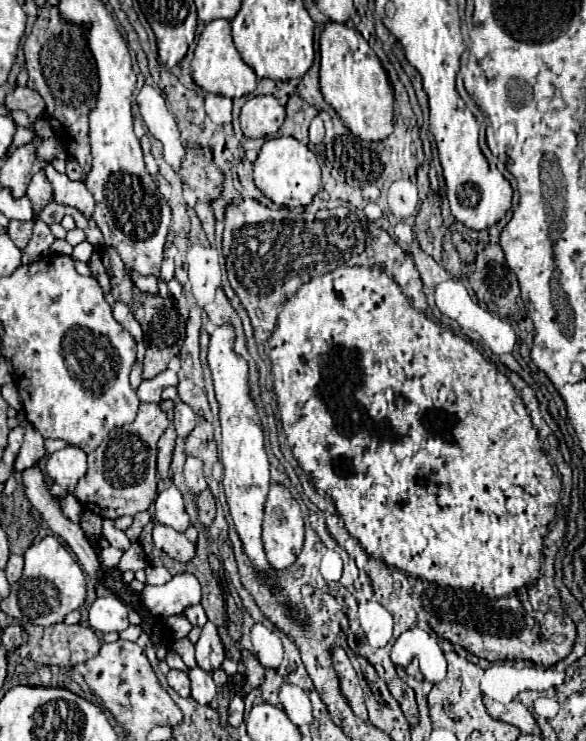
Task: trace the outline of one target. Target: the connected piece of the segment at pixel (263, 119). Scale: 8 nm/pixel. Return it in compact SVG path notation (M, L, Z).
M258 95L244 103L240 111L242 133L250 139L274 135L284 123L284 107L272 95Z

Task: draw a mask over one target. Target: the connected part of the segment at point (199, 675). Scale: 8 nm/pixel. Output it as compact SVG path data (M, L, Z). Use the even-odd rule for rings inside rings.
M200 667L190 669L188 677L190 677L190 687L192 687L192 697L198 703L208 705L216 697L216 691L218 691L216 683L212 681L212 677L206 671L202 671Z

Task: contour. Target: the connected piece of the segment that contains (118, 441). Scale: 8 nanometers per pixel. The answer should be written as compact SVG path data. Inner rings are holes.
M142 403L134 423L110 431L100 447L90 453L88 473L72 489L82 507L106 519L146 511L156 497L156 443L166 427L168 419L158 403Z

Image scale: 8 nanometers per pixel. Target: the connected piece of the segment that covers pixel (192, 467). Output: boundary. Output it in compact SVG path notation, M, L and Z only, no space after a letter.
M186 457L184 463L184 479L190 491L200 493L206 489L206 481L204 481L204 471L202 471L204 463L198 457Z

